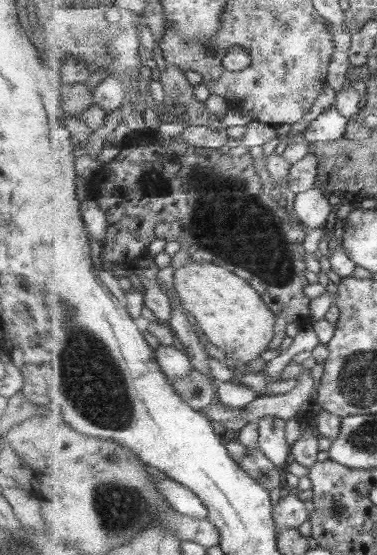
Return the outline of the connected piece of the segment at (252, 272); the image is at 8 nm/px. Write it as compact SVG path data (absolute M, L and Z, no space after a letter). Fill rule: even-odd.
M150 129L131 133L119 148L117 157L110 162L101 163L94 183L83 190L84 195L92 191L100 207L106 211L108 223L116 223L107 229L103 261L118 263L124 267L136 257L142 257L148 251L150 241L156 241L156 238L177 241L189 253L191 261L218 264L253 284L276 316L276 334L268 348L280 349L286 339L286 327L290 323L302 326L310 315L310 298L305 294L306 287L311 284L304 261L306 227L296 215L293 217L286 212L282 201L276 202L270 198L270 192L266 193L266 183L260 183L255 177L253 156L236 158L235 155L226 154L226 151L190 145L182 137L167 135L160 138L156 130ZM108 187L112 187L114 197L126 200L106 201L104 191L108 191Z

